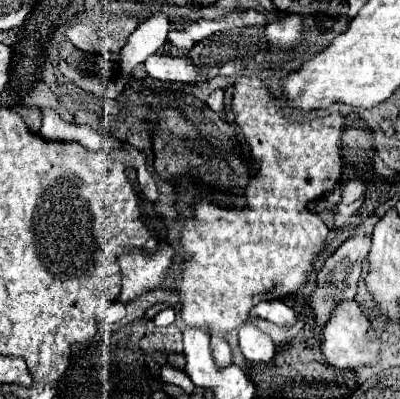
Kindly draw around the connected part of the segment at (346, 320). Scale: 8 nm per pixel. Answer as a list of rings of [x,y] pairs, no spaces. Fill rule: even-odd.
[[[342,301],[336,305],[336,309],[330,313],[330,319],[322,333],[322,355],[324,359],[338,367],[338,369],[354,369],[360,365],[372,365],[378,361],[380,353],[380,339],[372,337],[370,323],[362,315],[362,309],[356,301]]]

